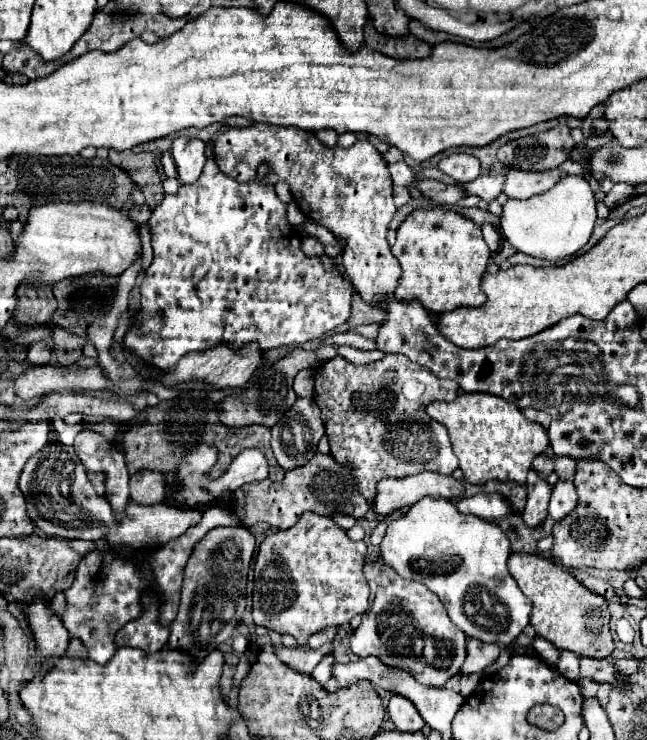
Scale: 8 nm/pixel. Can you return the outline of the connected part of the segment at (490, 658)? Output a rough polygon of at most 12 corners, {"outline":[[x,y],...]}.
{"outline":[[469,640],[463,672],[481,672],[499,656],[497,644]]}

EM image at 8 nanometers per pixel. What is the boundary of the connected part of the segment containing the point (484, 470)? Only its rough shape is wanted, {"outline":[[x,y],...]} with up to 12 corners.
{"outline":[[431,402],[469,484],[525,484],[549,446],[513,402]]}

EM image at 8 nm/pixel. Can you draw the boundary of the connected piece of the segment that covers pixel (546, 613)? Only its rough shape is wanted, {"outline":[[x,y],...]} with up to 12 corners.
{"outline":[[511,554],[531,626],[559,650],[611,656],[601,596],[541,554]]}

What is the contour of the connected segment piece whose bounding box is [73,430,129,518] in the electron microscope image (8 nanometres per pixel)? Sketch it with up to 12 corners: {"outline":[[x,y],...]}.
{"outline":[[79,432],[73,448],[87,470],[107,474],[119,518],[129,502],[123,454],[103,436]]}

